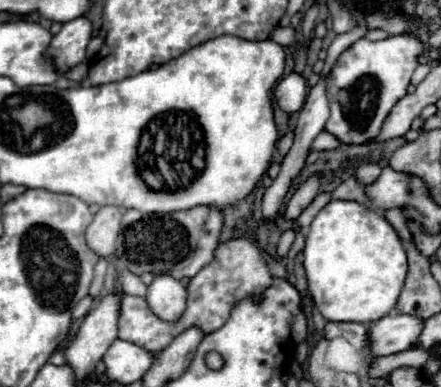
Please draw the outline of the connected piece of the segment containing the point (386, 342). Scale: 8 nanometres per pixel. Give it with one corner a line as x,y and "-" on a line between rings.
384,316
378,322
372,322
368,328
368,352
372,356
388,356
416,346
418,336
422,334
424,320
414,316

